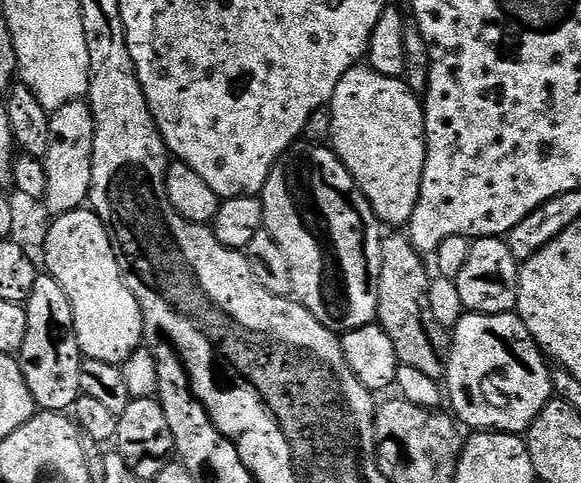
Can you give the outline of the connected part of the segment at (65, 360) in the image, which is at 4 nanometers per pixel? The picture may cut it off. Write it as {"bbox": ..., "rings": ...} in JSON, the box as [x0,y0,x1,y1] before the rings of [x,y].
{"bbox":[17,271,84,413],"rings":[[[43,271],[33,283],[33,291],[27,296],[25,308],[25,343],[21,343],[21,351],[17,354],[21,375],[25,375],[25,383],[40,410],[67,413],[83,392],[81,363],[84,358],[75,334],[73,307],[69,307],[69,299],[65,291],[61,291],[61,283]]]}

